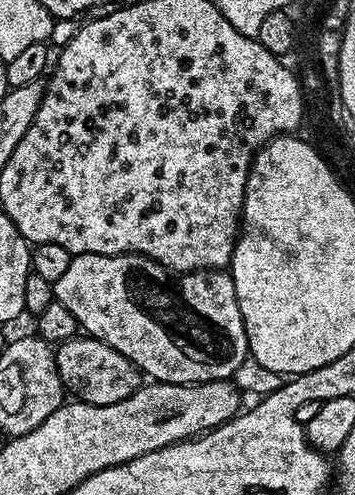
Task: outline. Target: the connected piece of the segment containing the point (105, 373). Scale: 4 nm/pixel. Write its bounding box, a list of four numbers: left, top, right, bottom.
[54,337,141,407]

